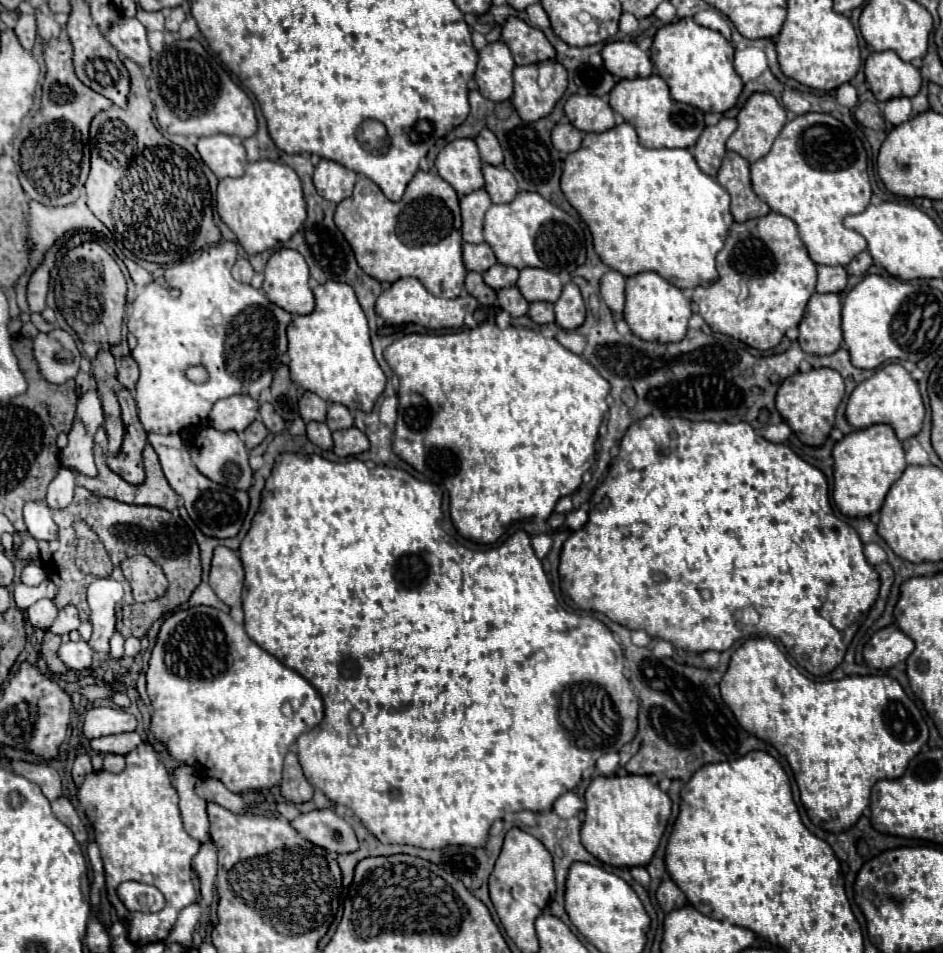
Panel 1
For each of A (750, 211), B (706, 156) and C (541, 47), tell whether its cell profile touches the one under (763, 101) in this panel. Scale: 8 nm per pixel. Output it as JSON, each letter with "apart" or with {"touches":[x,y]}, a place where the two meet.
{"A":{"touches":[739,154]},"B":{"touches":[731,134]},"C":"apart"}

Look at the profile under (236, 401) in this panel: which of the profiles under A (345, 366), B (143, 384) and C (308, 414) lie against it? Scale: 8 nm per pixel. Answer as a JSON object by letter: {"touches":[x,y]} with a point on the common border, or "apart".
{"A":"apart","B":{"touches":[223,398]},"C":"apart"}

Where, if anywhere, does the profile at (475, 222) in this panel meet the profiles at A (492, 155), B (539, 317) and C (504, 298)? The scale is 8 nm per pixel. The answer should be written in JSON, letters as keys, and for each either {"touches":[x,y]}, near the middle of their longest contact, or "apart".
{"A":"apart","B":"apart","C":"apart"}

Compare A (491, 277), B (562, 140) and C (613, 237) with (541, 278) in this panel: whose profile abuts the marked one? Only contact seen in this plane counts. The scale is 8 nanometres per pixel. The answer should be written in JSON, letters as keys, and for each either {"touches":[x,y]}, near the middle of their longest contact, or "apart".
{"A":{"touches":[517,278]},"B":"apart","C":"apart"}

